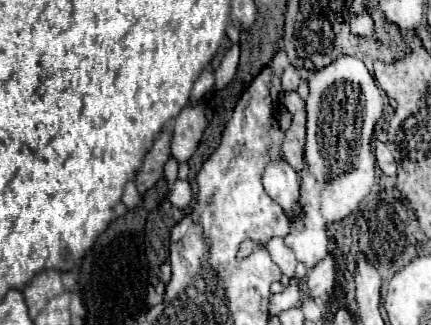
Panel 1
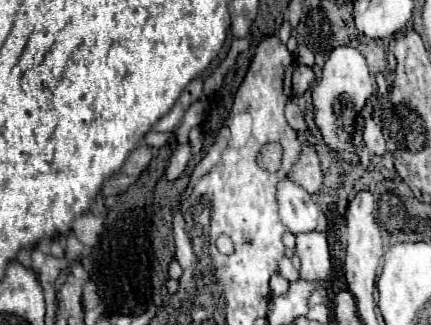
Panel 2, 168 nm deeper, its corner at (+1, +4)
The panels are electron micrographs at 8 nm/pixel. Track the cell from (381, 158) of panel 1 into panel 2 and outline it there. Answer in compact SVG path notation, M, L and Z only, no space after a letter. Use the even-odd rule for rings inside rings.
M371 118L365 120L363 142L365 142L365 146L367 146L369 152L373 152L373 154L385 154L385 138L383 138L383 132L381 132L381 128Z

